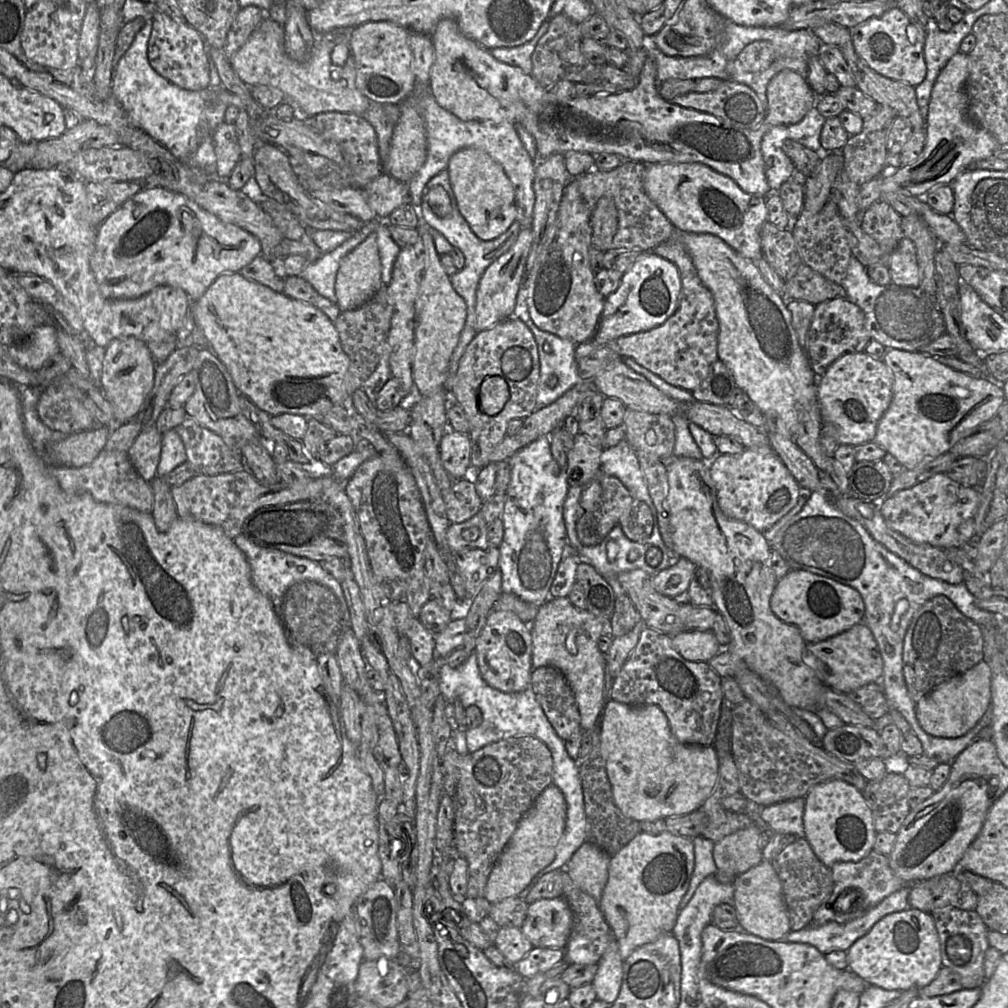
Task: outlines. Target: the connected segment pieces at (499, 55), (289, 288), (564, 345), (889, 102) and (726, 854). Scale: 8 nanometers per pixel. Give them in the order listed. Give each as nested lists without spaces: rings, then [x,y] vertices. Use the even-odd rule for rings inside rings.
[[[544,22],[536,35],[525,44],[516,47],[499,47],[489,49],[492,56],[498,61],[511,66],[519,67],[525,74],[532,72],[532,54],[539,42],[549,29],[549,23]]]
[[[299,275],[283,279],[283,291],[290,298],[308,303],[321,310],[333,323],[340,313],[338,306],[317,293],[313,287]]]
[[[525,270],[524,276],[522,278],[522,283],[517,294],[513,317],[520,319],[529,328],[537,343],[540,362],[540,375],[537,388],[536,405],[534,410],[538,411],[556,401],[565,392],[582,381],[577,371],[577,361],[575,359],[575,349],[577,344],[571,340],[562,339],[556,335],[543,331],[533,323],[528,311]],[[552,374],[556,375],[558,378],[558,383],[554,388],[550,388],[547,385],[547,379]]]
[[[852,36],[851,40],[839,49],[851,70],[857,88],[876,103],[892,108],[896,116],[906,118],[911,123],[912,132],[925,129],[926,120],[920,113],[915,87],[887,78],[870,68],[857,55]]]
[[[756,824],[738,830],[714,843],[713,858],[718,872],[737,877],[762,860],[760,829]]]

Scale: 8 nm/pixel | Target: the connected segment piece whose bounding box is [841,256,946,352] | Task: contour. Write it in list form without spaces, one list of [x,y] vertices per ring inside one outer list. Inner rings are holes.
[[[852,256],[841,285],[847,298],[864,312],[865,327],[874,339],[885,348],[916,352],[946,333],[941,311],[935,301],[920,287],[900,286],[894,283],[878,285],[872,282],[866,268]]]

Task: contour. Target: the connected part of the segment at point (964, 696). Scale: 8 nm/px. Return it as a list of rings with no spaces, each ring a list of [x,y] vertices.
[[[981,660],[967,671],[938,684],[915,706],[921,728],[935,737],[956,738],[966,734],[981,719],[991,703],[991,670]]]

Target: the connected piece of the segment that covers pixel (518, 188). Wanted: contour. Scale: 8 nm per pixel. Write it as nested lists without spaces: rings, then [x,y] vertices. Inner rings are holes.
[[[428,87],[426,89],[415,89],[415,92],[416,99],[412,103],[424,120],[427,137],[427,157],[423,166],[407,184],[409,190],[408,204],[418,210],[427,183],[441,171],[447,169],[449,159],[454,153],[464,148],[473,148],[487,153],[502,166],[514,187],[517,209],[516,221],[520,223],[522,228],[531,228],[535,204],[533,189],[535,161],[530,157],[521,142],[516,125],[510,122],[463,121],[442,108]]]

